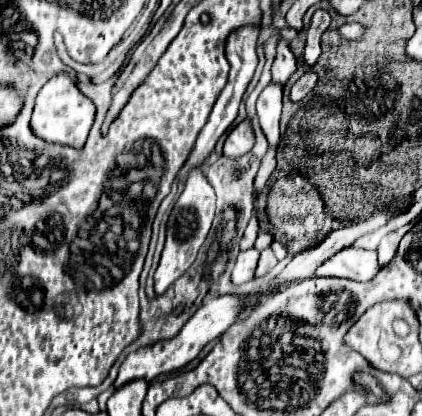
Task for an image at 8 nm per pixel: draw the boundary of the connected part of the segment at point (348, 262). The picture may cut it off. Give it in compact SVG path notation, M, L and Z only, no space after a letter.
M356 246L342 248L332 258L328 258L314 276L318 278L348 278L356 282L368 282L378 274L380 266L376 252L368 252Z

